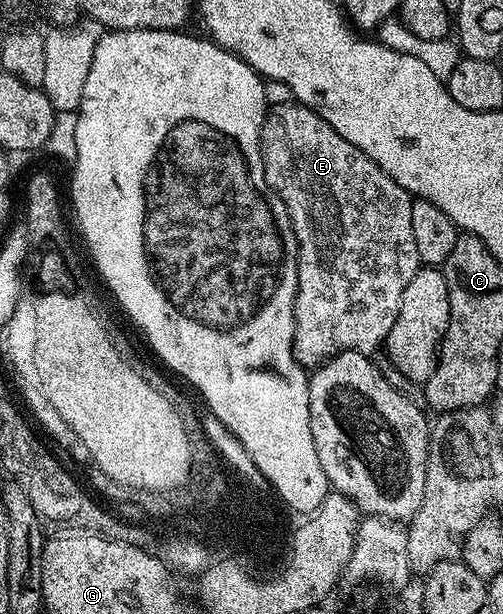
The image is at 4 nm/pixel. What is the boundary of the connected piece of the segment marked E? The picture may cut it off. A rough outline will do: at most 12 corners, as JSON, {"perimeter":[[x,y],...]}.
{"perimeter":[[294,101],[263,121],[299,249],[295,358],[374,355],[412,195]]}

